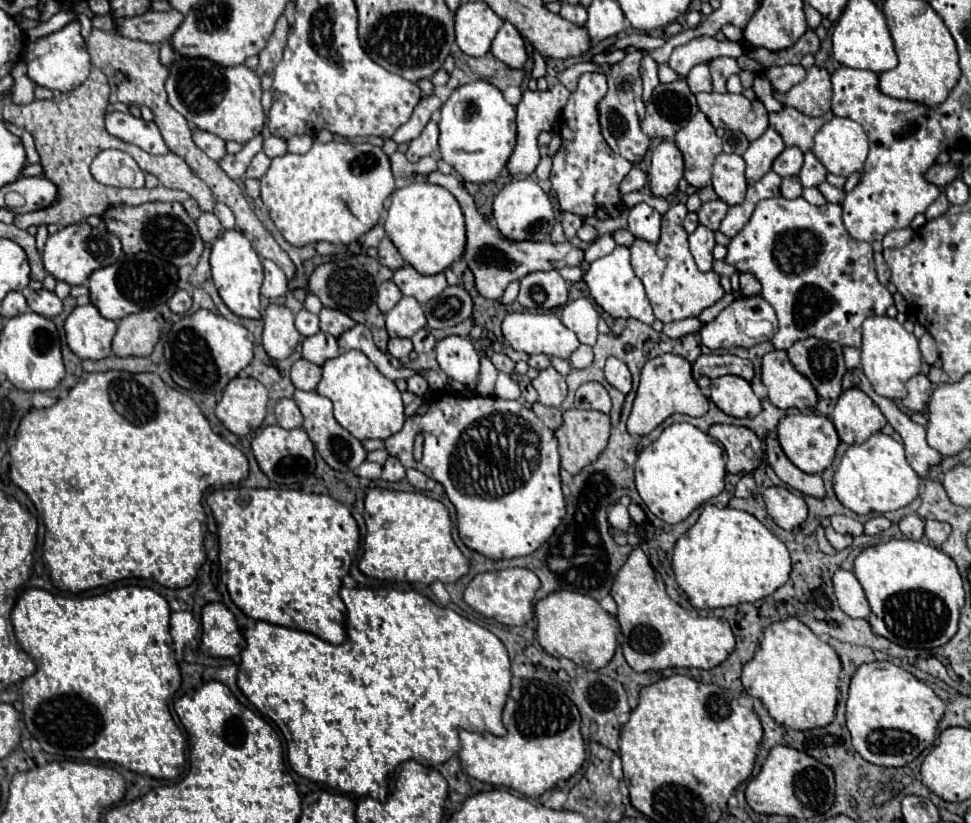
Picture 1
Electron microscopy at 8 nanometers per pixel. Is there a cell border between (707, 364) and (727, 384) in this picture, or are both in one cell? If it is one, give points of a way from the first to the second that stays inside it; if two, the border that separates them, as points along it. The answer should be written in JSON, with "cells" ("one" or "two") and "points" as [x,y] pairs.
{"cells":"two","points":[[712,380],[716,379],[716,377],[730,374],[739,375],[742,379],[750,382]]}

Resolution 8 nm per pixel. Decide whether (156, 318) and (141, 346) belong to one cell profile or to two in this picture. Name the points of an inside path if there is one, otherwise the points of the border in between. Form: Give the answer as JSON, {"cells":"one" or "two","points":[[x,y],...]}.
{"cells":"one","points":[[143,330]]}

